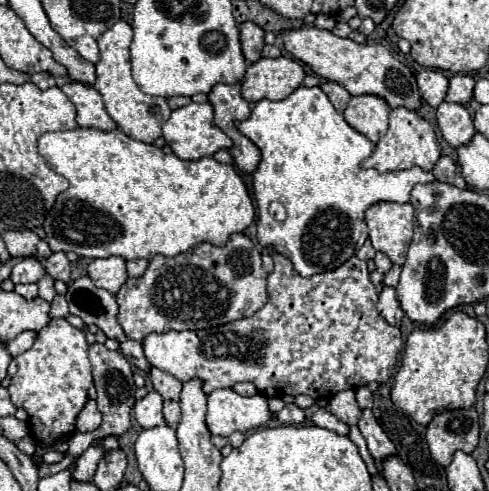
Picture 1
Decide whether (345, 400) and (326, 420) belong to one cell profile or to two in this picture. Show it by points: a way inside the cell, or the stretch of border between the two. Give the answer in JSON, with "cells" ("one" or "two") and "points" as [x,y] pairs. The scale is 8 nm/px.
{"cells":"two","points":[[326,408],[334,416],[336,416],[336,418],[340,420],[340,422],[343,422],[344,424],[347,424],[350,427]]}

